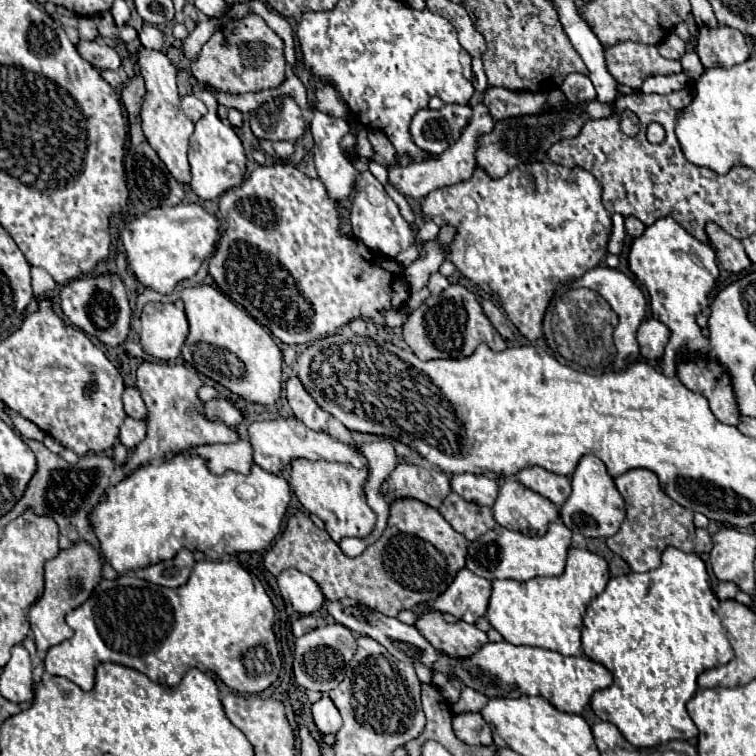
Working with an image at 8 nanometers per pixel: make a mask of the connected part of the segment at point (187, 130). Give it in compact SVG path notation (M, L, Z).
M141 46L141 50L137 52L137 64L147 86L147 96L141 108L143 134L147 142L151 144L151 148L157 152L157 156L163 160L163 164L169 168L173 178L179 184L187 186L191 182L191 166L187 160L187 150L189 150L189 136L193 134L195 126L183 114L181 104L179 104L179 94L177 94L177 84L175 84L177 70L173 68L173 64L167 60L167 56L161 50L151 50L145 46Z

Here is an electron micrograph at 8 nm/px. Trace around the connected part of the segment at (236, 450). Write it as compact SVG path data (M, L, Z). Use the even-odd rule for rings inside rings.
M243 436L235 444L203 444L193 446L183 452L167 452L163 460L171 460L177 454L199 456L205 460L211 474L223 474L225 470L233 470L239 474L249 474L253 466L253 448L249 444L249 436Z

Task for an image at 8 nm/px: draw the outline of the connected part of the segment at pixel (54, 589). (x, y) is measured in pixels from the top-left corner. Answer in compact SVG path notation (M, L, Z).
M77 542L69 550L61 550L55 558L51 558L45 564L45 592L31 606L29 612L37 650L45 652L51 646L57 646L73 636L73 630L65 622L65 614L79 606L81 602L85 602L99 580L101 580L101 560L97 550L87 542Z

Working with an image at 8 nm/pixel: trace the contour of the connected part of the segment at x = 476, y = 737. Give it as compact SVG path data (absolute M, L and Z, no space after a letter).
M459 712L453 718L453 730L457 738L461 738L465 744L475 746L487 746L491 744L491 726L483 720L479 712Z

